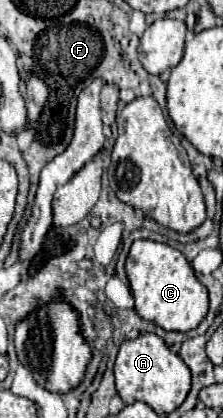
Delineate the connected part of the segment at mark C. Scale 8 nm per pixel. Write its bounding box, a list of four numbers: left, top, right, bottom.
[125,240,207,332]

